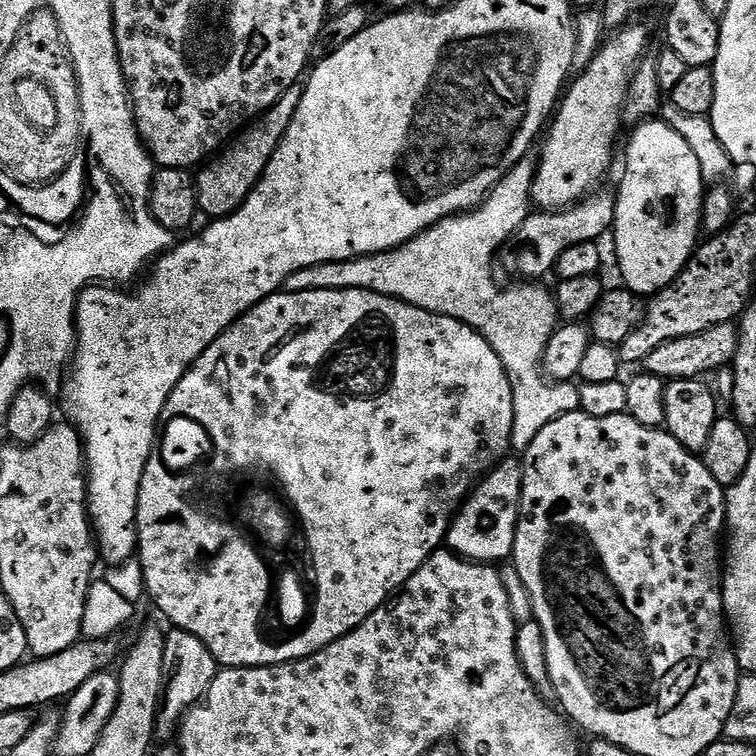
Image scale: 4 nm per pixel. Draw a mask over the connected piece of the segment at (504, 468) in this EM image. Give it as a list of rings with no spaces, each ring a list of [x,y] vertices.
[[[512,459],[501,460],[487,476],[483,477],[460,505],[456,515],[452,517],[446,544],[457,556],[482,564],[504,562],[511,557],[516,537],[516,523],[520,517],[522,478],[524,477],[523,463],[519,459]]]

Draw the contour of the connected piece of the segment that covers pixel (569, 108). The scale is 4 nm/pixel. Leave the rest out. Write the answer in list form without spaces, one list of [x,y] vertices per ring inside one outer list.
[[[629,22],[613,31],[601,43],[596,56],[576,76],[577,80],[573,79],[567,85],[560,98],[554,119],[543,137],[544,149],[540,152],[536,177],[532,183],[532,203],[537,209],[570,208],[603,185],[600,183],[612,164],[612,147],[616,144],[616,135],[622,129],[628,87],[636,67],[647,53],[644,51],[648,48],[648,28],[636,23]]]

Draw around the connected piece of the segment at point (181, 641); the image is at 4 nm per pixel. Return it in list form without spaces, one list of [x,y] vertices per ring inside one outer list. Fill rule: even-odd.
[[[177,627],[171,631],[164,638],[164,694],[156,714],[155,739],[160,742],[171,741],[177,735],[188,711],[207,697],[218,671],[216,660],[198,637]]]

